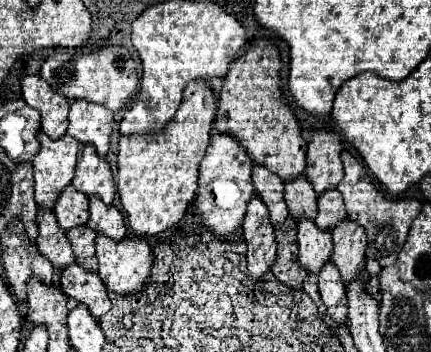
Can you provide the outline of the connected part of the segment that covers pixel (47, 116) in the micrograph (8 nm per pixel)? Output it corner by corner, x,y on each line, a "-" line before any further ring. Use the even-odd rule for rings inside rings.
39,74
25,76
21,80
21,88
25,102
41,114
41,130
49,138
65,136
69,114
67,98
53,90

